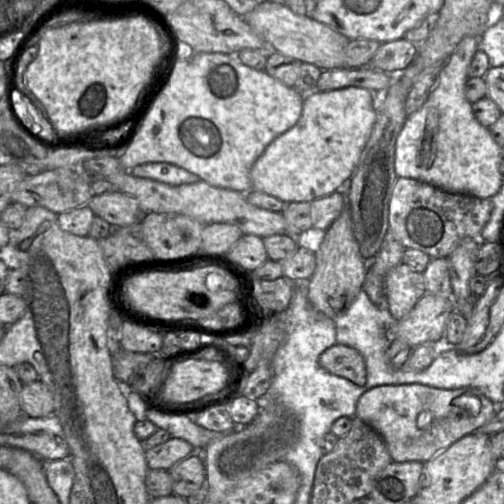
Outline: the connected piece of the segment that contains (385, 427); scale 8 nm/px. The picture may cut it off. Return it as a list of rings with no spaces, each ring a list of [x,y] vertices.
[[[402,384],[402,385],[381,385],[366,391],[358,400],[356,407],[356,416],[362,421],[373,427],[384,439],[392,461],[394,462],[409,462],[420,461],[424,464],[433,458],[437,453],[445,450],[450,445],[460,440],[461,438],[478,431],[482,426],[488,423],[495,415],[496,408],[494,403],[488,399],[480,390],[474,387],[463,387],[457,389],[439,389],[423,384]]]

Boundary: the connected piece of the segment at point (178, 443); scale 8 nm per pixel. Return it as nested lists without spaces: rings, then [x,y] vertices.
[[[170,438],[149,450],[145,450],[145,458],[149,470],[169,470],[173,465],[193,453],[195,448],[186,440]]]

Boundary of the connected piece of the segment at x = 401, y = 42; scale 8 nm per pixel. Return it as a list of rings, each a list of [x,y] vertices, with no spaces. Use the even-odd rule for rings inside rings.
[[[406,38],[383,42],[370,65],[386,73],[401,73],[413,62],[417,52],[418,45]]]

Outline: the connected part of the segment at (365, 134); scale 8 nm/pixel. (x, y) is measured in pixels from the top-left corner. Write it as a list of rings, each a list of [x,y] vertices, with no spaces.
[[[352,86],[305,94],[298,122],[278,136],[251,167],[252,189],[286,204],[312,202],[341,190],[359,165],[376,117],[376,96],[366,88]]]

